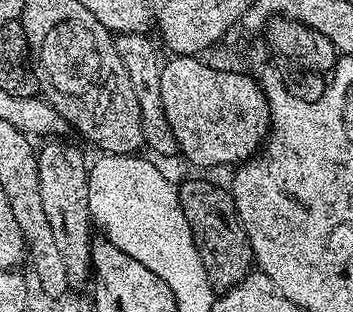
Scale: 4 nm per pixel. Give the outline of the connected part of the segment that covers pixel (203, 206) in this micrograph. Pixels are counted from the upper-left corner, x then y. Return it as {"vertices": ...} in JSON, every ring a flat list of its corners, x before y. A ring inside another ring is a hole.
{"vertices":[[212,181,179,182,178,188,182,211,196,244,198,259,202,259,202,267,206,267,208,280,217,290,231,289,254,269,250,239,240,221,235,199,225,186,223,189]]}

